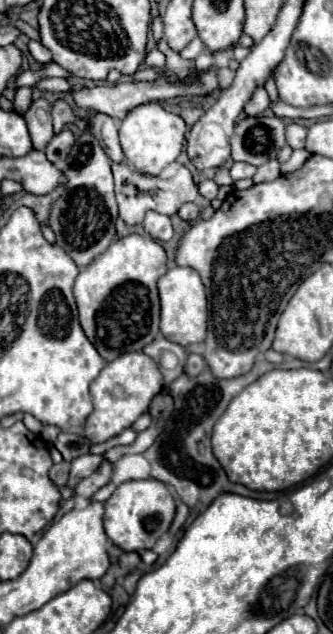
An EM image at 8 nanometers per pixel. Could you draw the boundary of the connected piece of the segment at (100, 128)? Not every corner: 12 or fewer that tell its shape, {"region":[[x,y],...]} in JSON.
{"region":[[104,113],[90,117],[90,133],[112,161],[124,161],[118,121]]}

